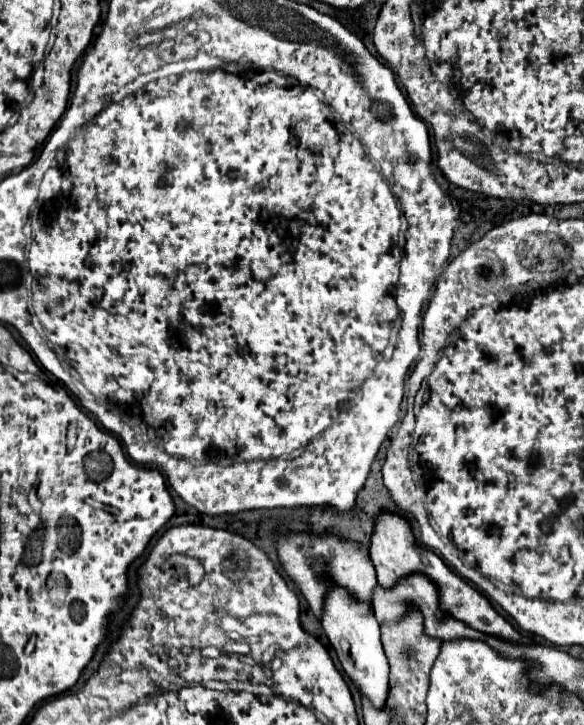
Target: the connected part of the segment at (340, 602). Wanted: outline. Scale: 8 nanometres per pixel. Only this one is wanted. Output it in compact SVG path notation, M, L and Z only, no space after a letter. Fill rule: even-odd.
M332 583L328 585L326 593L326 605L324 605L324 617L322 617L322 627L336 649L338 661L346 675L354 681L358 691L372 703L376 709L384 709L384 703L388 699L390 683L390 665L380 641L380 627L374 617L374 611L366 607L366 603L358 603L348 595L348 591L334 587Z

